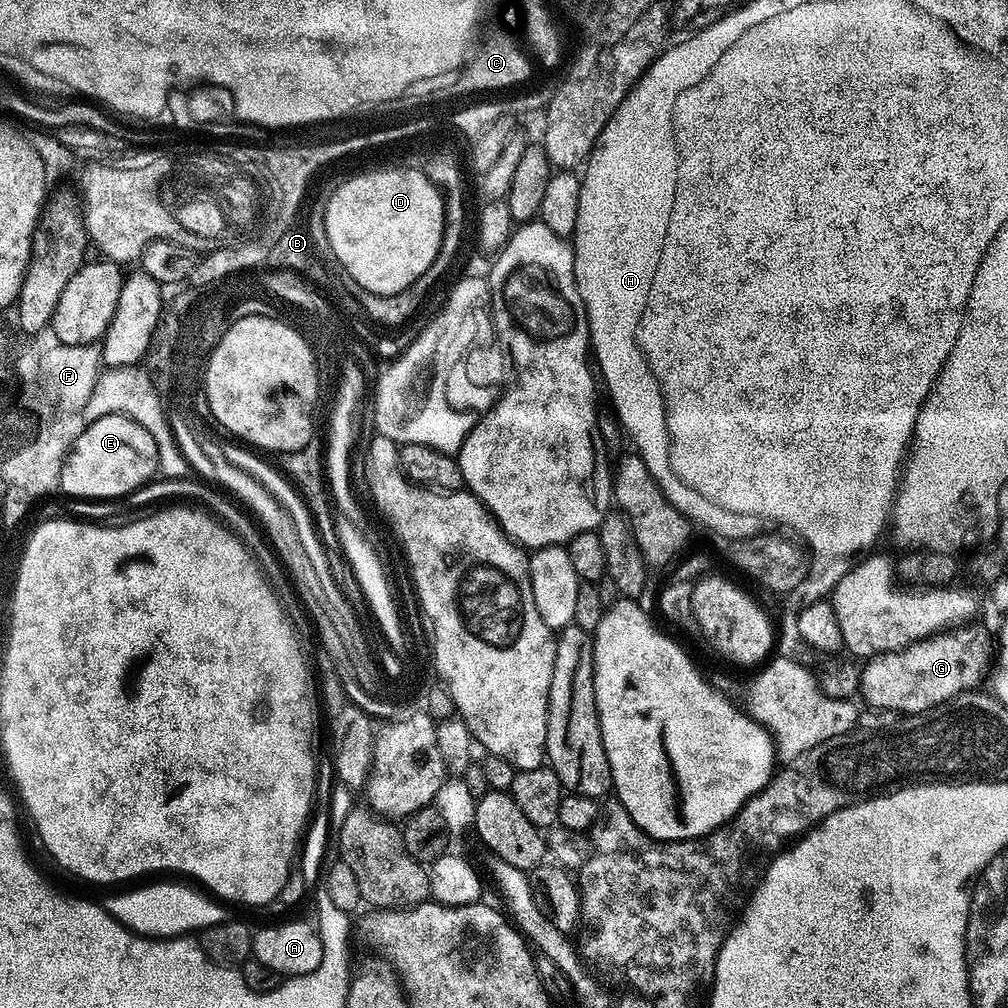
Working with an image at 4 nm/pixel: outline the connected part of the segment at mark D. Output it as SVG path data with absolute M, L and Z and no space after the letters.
M361 171L358 176L349 175L344 178L344 188L340 188L340 192L336 192L336 200L332 200L332 204L328 207L328 232L330 233L330 243L336 244L334 254L337 256L338 262L350 272L350 277L354 278L358 285L369 292L383 296L398 294L398 290L406 290L406 286L410 286L419 276L426 274L430 262L434 262L440 249L444 226L444 198L440 195L439 190L432 185L430 178L422 172L384 172L373 176L371 173Z

